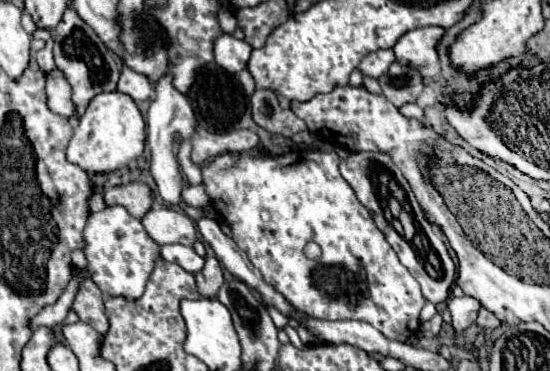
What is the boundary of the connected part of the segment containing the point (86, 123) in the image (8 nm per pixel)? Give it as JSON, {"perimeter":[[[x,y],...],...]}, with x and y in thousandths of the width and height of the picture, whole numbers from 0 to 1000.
{"perimeter":[[[216,245],[202,251],[180,251],[180,261],[169,261],[158,283],[158,299],[144,321],[144,332],[133,348],[133,369],[122,396],[122,429],[144,450],[151,450],[158,466],[187,466],[187,461],[209,461],[235,434],[249,429],[260,412],[264,396],[264,321],[238,261]]]}

